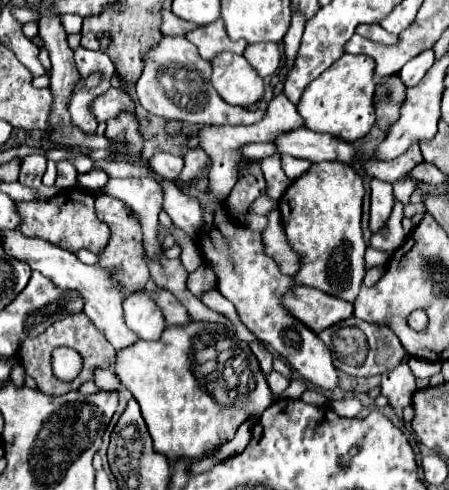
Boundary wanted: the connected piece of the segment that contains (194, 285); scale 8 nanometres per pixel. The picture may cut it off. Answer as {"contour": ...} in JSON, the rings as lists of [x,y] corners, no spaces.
{"contour":[[[203,261],[197,271],[189,273],[187,287],[189,287],[189,291],[195,293],[195,297],[201,297],[203,293],[213,291],[215,289],[215,273],[213,273],[213,269]]]}

